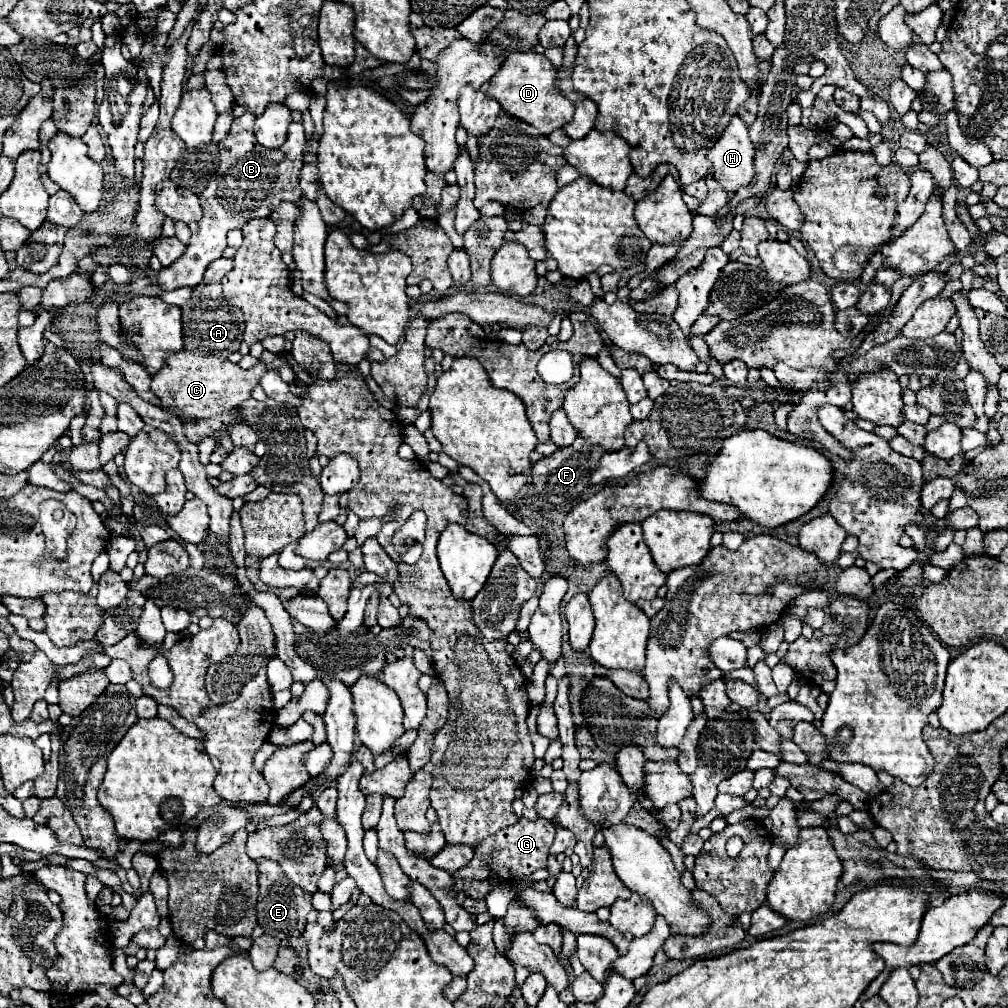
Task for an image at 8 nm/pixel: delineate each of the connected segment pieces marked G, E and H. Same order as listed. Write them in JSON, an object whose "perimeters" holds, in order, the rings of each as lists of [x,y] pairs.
{"perimeters":[[[[520,818],[514,826],[500,830],[498,834],[486,838],[484,842],[480,842],[480,846],[474,852],[474,858],[470,860],[470,864],[466,864],[464,868],[460,868],[454,878],[456,878],[456,890],[466,890],[468,896],[472,898],[484,898],[486,892],[490,892],[494,886],[504,884],[508,878],[520,878],[520,876],[528,876],[538,868],[546,866],[548,860],[548,850],[552,846],[554,840],[554,824],[538,818],[538,820],[526,820]]],[[[258,860],[260,870],[260,894],[258,894],[258,926],[264,934],[272,934],[280,940],[290,936],[300,936],[306,928],[306,916],[312,910],[312,894],[294,886],[284,872],[280,870],[278,862],[274,860]]],[[[734,116],[718,142],[710,148],[708,160],[712,162],[712,176],[728,192],[748,186],[754,174],[754,146],[748,138],[748,126]]]]}

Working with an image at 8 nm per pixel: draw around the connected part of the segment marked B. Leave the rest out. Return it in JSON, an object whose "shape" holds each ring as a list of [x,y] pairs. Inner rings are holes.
{"shape":[[[242,114],[240,118],[234,118],[232,130],[218,144],[220,166],[216,178],[208,182],[206,190],[200,194],[200,204],[204,210],[204,216],[198,222],[200,230],[190,238],[184,256],[180,256],[172,266],[166,266],[158,272],[156,282],[158,286],[162,286],[162,290],[198,286],[208,264],[222,256],[222,250],[226,248],[224,240],[228,230],[242,228],[252,218],[268,218],[272,210],[280,206],[280,202],[292,202],[294,206],[300,206],[302,190],[298,186],[298,180],[304,164],[304,126],[292,122],[288,130],[288,140],[284,142],[284,146],[280,146],[280,150],[268,150],[260,146],[252,128],[254,116]]]}

